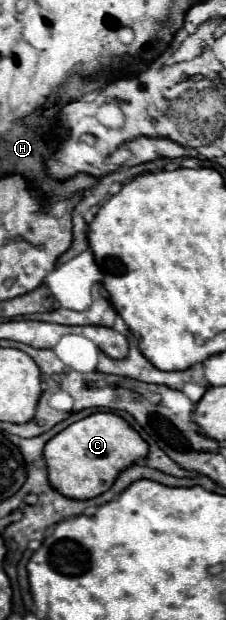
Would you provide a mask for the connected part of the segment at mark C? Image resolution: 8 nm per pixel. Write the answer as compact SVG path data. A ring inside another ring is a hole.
M95 412L79 422L73 422L55 438L51 438L43 456L47 462L49 480L55 490L75 500L89 500L107 492L125 468L147 454L149 444L127 420L113 412Z

